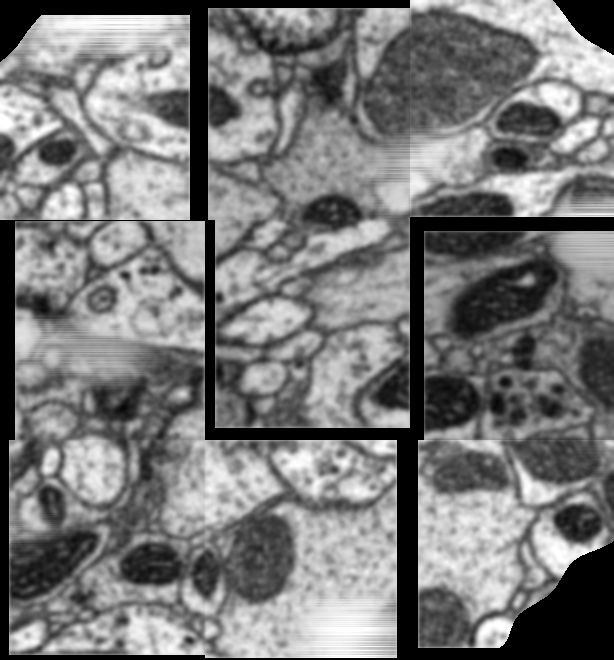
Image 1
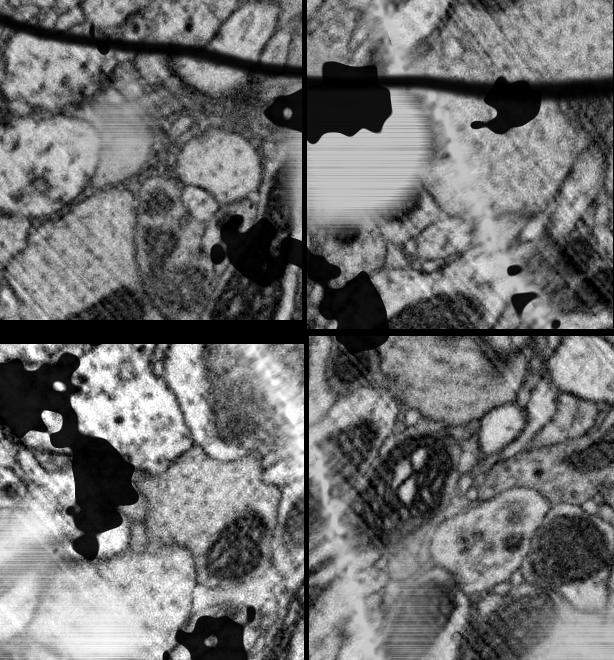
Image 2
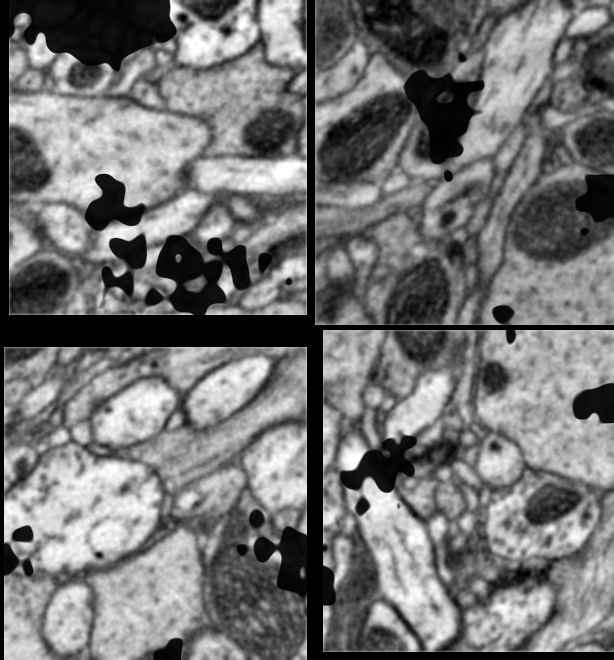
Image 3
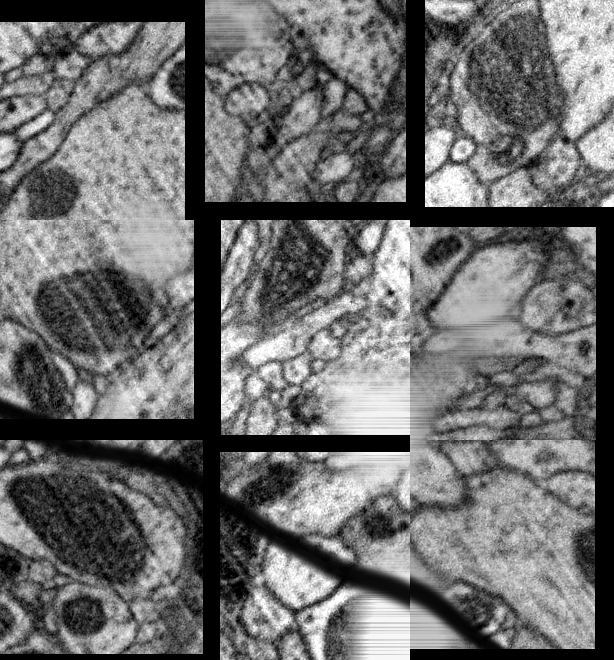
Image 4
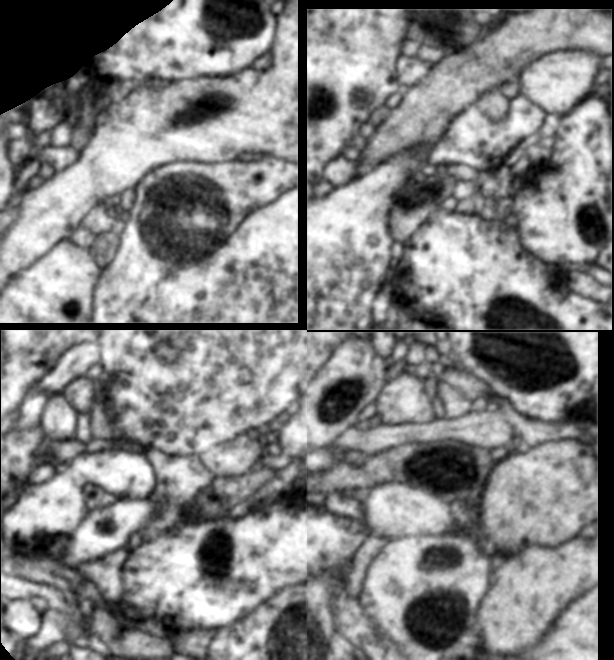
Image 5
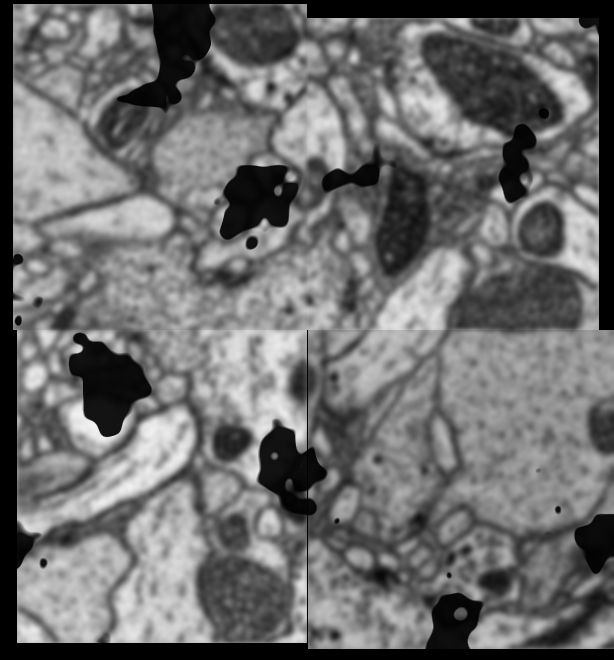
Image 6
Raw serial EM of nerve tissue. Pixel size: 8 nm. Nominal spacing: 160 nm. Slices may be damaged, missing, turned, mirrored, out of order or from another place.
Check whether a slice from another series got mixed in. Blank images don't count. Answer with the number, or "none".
5

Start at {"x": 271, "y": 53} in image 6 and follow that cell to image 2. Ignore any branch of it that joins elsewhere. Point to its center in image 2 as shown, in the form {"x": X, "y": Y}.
{"x": 85, "y": 409}

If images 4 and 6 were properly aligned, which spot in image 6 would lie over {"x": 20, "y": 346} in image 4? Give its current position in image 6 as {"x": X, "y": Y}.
{"x": 590, "y": 276}

